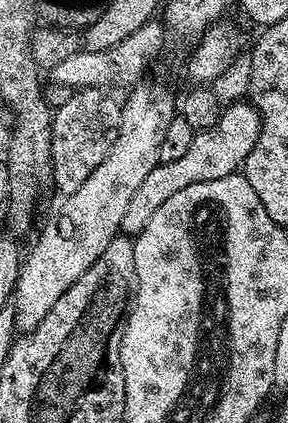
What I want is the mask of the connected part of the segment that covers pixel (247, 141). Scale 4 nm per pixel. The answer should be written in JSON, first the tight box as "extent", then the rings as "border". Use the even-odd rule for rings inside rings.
{"extent":[121,100,260,235],"border":[[[247,100],[236,101],[229,109],[227,106],[214,127],[196,132],[182,159],[174,159],[174,163],[160,163],[154,167],[154,171],[150,171],[150,175],[146,175],[138,191],[130,195],[130,207],[126,207],[126,215],[122,215],[121,230],[128,235],[138,234],[146,227],[146,223],[150,223],[150,215],[154,215],[154,211],[158,211],[158,207],[162,207],[170,195],[178,195],[178,191],[194,183],[222,179],[237,172],[250,151],[254,151],[254,143],[258,143],[259,134],[260,112],[251,103]]]}

